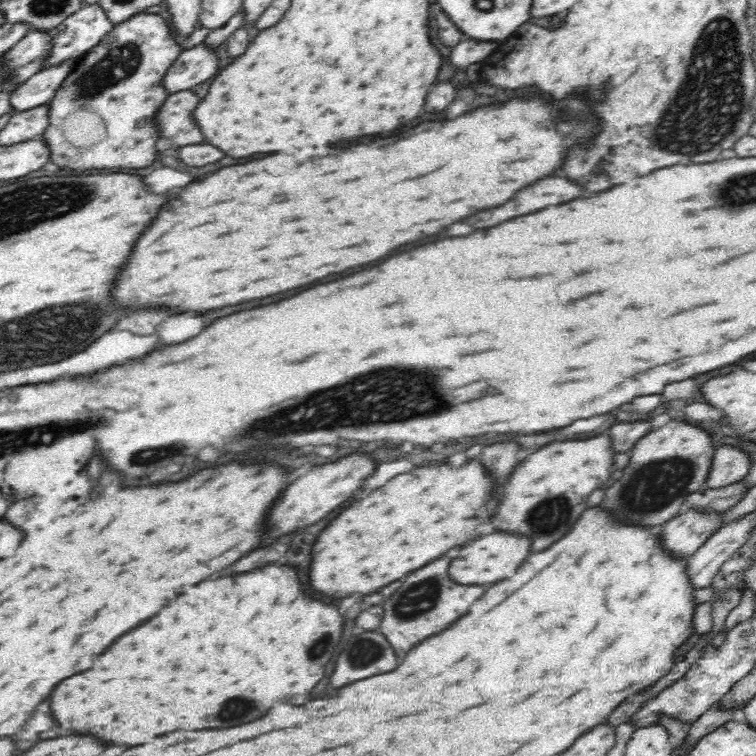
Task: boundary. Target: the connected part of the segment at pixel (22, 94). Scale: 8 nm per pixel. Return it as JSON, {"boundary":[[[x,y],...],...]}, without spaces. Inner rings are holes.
{"boundary":[[[89,50],[78,54],[78,56],[66,58],[58,64],[48,65],[38,74],[27,78],[27,81],[23,82],[16,92],[13,92],[10,104],[20,111],[52,102],[66,79],[75,71],[75,68],[88,53]]]}

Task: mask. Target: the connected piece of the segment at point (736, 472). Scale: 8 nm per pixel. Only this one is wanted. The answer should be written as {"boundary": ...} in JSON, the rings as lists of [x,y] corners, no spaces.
{"boundary":[[[724,444],[722,448],[716,450],[714,468],[712,468],[707,486],[718,488],[732,484],[732,482],[748,476],[752,464],[754,464],[754,460],[748,450],[742,450],[740,446]]]}

